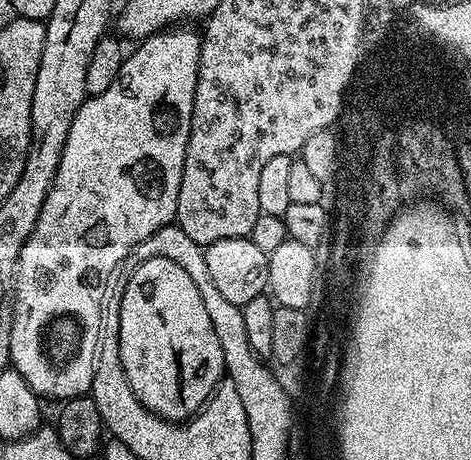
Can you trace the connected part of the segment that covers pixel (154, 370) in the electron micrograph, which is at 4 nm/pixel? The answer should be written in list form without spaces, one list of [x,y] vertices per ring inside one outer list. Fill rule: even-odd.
[[[151,253],[144,263],[139,263],[131,271],[131,276],[127,279],[127,284],[123,287],[123,296],[117,299],[119,305],[119,356],[121,357],[121,365],[125,377],[129,381],[129,385],[133,389],[133,393],[137,397],[137,401],[141,401],[141,405],[145,405],[145,409],[149,409],[154,415],[160,415],[162,419],[172,421],[186,421],[191,416],[196,415],[204,403],[216,394],[219,382],[225,379],[225,357],[221,353],[221,341],[217,341],[217,332],[213,330],[213,321],[209,321],[209,313],[205,310],[205,301],[201,301],[201,293],[197,289],[197,285],[193,285],[193,277],[189,277],[189,273],[185,273],[185,269],[181,269],[181,265],[177,265],[177,261],[169,261],[169,257],[161,257],[160,255]]]

